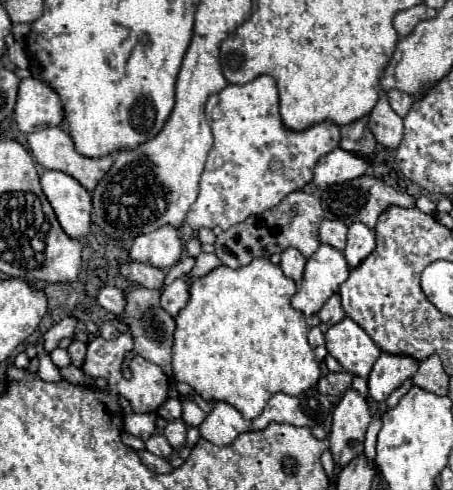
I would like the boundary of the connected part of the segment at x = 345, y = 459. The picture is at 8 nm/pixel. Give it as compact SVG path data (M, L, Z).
M353 388L347 390L333 412L333 426L329 434L331 456L337 468L345 468L363 454L365 432L371 418L365 398Z

